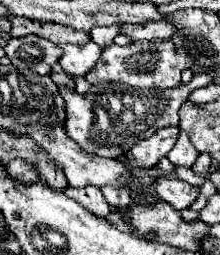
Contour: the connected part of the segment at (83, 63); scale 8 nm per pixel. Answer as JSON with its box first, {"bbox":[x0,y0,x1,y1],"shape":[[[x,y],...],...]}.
{"bbox":[61,42,101,76],"shape":[[[89,42],[85,46],[61,46],[63,56],[61,56],[61,66],[69,76],[85,76],[87,72],[93,70],[97,64],[97,58],[101,56],[101,48],[95,42]]]}

